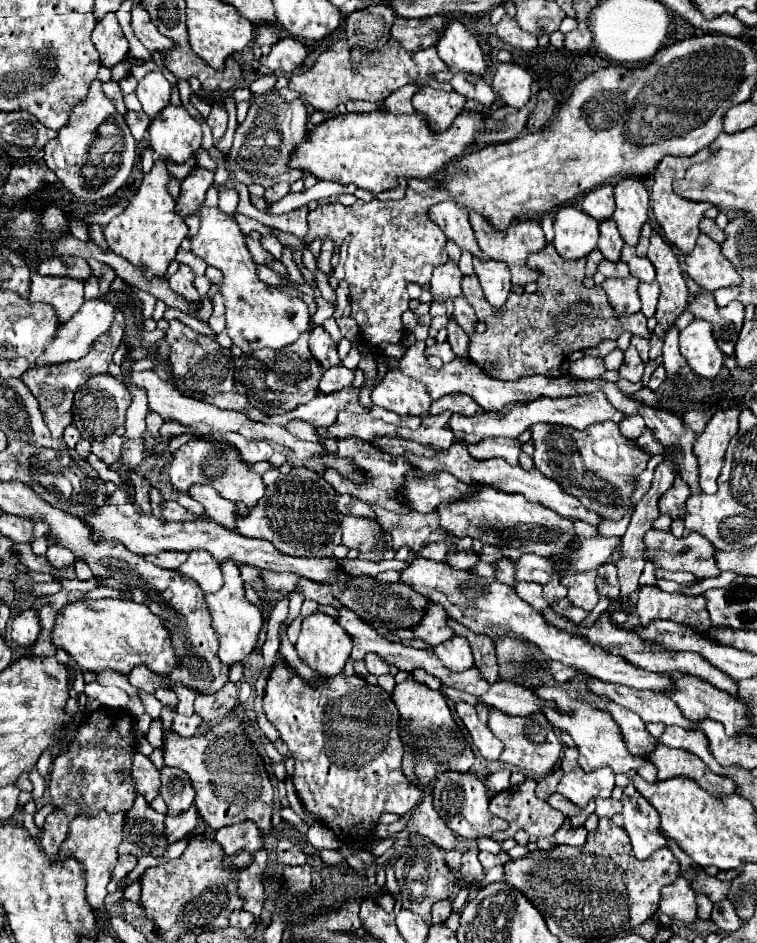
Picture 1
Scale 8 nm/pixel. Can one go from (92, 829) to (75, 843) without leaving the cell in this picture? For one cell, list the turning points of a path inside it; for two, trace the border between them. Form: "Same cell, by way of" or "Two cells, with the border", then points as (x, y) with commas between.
Same cell, by way of (89, 843)

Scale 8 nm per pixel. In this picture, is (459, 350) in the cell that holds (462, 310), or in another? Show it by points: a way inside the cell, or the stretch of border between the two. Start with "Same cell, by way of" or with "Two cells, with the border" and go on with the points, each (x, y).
Two cells, with the border (453, 319), (456, 319), (458, 326), (460, 326), (460, 328), (464, 330), (464, 332), (468, 335), (469, 339)

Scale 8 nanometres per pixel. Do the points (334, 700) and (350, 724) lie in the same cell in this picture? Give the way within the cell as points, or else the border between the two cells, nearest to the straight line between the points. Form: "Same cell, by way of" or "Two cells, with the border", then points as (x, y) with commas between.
Same cell, by way of (348, 728)

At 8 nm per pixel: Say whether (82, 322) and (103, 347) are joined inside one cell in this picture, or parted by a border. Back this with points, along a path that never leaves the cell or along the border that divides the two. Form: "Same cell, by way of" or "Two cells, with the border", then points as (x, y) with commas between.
Two cells, with the border (47, 365), (65, 364), (66, 362), (80, 360), (80, 358), (87, 356), (94, 342), (101, 335), (104, 335), (104, 332), (108, 331), (118, 311)

